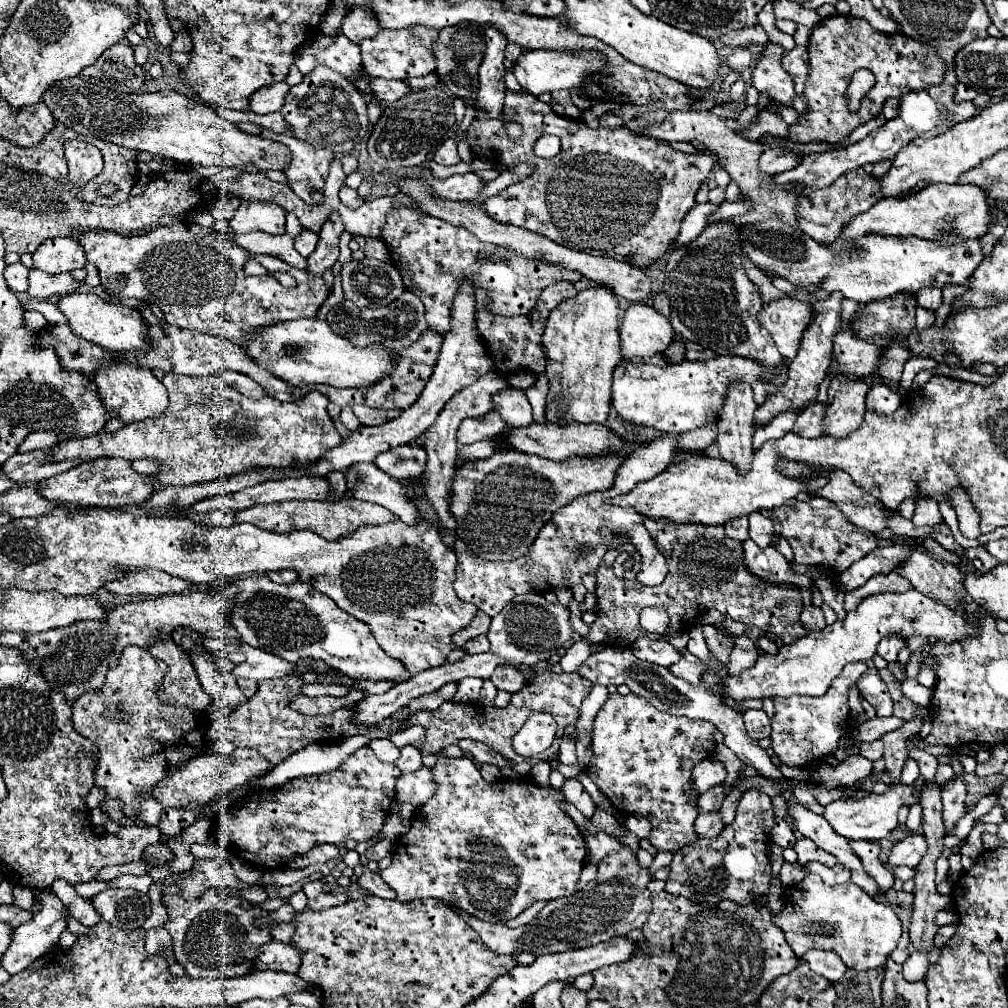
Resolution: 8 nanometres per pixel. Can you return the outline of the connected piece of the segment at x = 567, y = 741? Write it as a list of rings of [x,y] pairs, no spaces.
[[[564,734],[560,740],[560,760],[564,764],[574,764],[576,762],[576,736]]]

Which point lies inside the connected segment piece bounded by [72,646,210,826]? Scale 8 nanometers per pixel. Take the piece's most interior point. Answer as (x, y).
(138, 737)

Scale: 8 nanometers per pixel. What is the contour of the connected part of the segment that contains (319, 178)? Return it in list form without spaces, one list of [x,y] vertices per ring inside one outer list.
[[[264,130],[262,136],[270,136],[270,140],[278,140],[292,150],[294,158],[284,174],[288,178],[290,188],[294,188],[294,194],[298,194],[298,198],[302,198],[310,206],[322,204],[324,182],[328,178],[334,154],[326,148],[314,148],[298,138],[276,134],[272,130]]]

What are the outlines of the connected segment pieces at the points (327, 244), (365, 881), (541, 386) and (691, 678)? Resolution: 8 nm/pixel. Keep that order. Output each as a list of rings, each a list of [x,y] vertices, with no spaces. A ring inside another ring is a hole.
[[[330,212],[328,220],[320,230],[320,240],[316,250],[308,256],[308,272],[314,276],[322,276],[324,270],[332,268],[338,260],[338,238],[344,232],[344,222],[338,212]]]
[[[368,868],[364,870],[364,874],[358,878],[358,884],[362,888],[366,888],[368,892],[372,892],[374,896],[378,898],[388,898],[388,900],[394,900],[396,898],[396,892],[380,878],[378,872],[370,872]]]
[[[542,372],[538,376],[538,380],[532,384],[532,388],[526,390],[526,396],[528,396],[532,410],[534,410],[534,422],[546,422],[546,418],[544,418],[544,406],[546,406],[544,398],[546,398],[546,394],[548,394],[548,378]]]
[[[682,650],[680,652],[682,658],[678,662],[674,662],[668,670],[678,676],[678,678],[684,678],[686,682],[690,684],[700,684],[698,682],[698,676],[702,674],[702,670],[706,670],[706,664],[702,664],[696,656],[692,656],[688,650]]]

